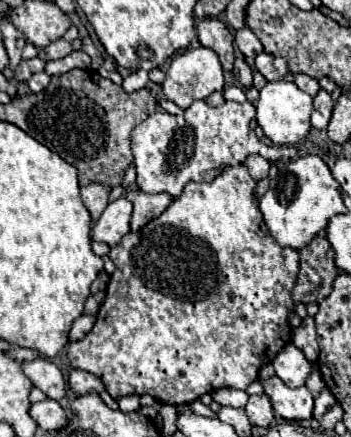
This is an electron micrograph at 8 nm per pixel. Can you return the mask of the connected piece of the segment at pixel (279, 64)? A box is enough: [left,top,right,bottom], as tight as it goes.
[255,53,289,81]

